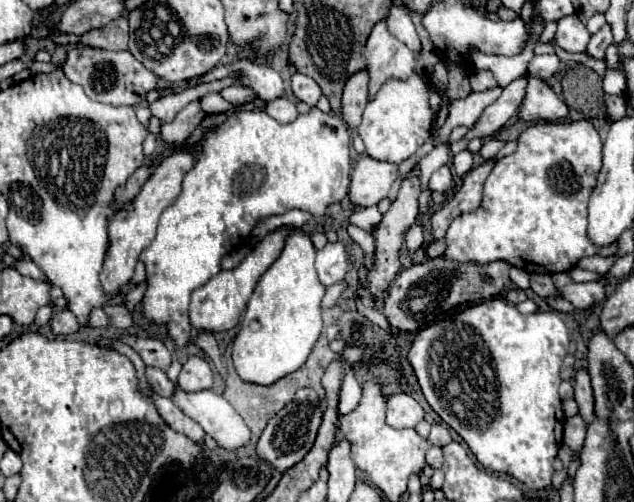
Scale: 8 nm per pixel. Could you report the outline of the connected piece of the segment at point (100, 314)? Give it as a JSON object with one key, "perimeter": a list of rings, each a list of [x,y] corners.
{"perimeter":[[[92,309],[88,315],[88,323],[90,327],[108,327],[108,317],[102,309]]]}

